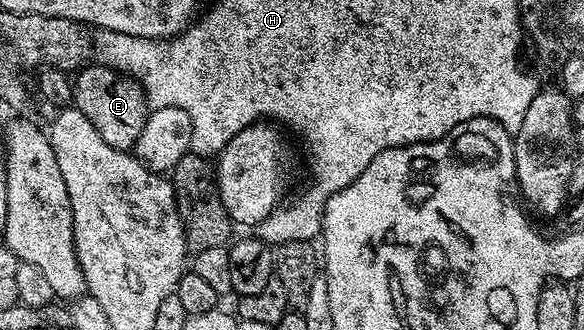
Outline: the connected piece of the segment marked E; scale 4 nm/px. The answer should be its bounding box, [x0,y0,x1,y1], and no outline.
[71,63,150,151]

